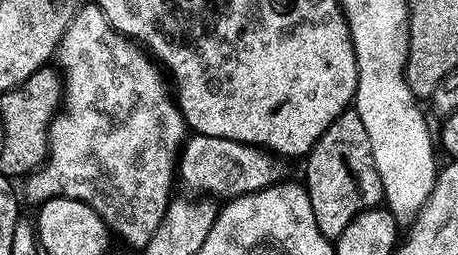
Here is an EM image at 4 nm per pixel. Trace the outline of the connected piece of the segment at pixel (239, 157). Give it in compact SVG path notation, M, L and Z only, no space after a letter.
M192 134L181 148L177 160L177 175L181 183L195 190L192 192L226 201L272 186L277 176L275 176L275 163L270 158L274 159L264 148L252 147L249 143Z

